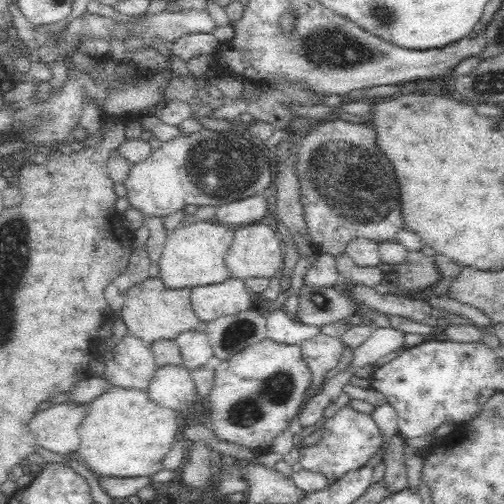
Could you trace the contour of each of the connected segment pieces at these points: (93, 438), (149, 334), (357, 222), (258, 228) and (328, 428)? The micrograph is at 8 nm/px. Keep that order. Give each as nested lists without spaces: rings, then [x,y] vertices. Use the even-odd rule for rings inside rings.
[[[112,387],[88,403],[86,416],[77,428],[80,438],[75,458],[83,463],[96,476],[114,476],[118,478],[134,478],[151,476],[164,469],[162,460],[178,438],[178,414],[169,408],[160,406],[150,400],[145,390],[137,388]]]
[[[159,276],[148,277],[144,282],[131,286],[121,310],[128,333],[150,347],[158,340],[175,340],[182,332],[196,329],[201,320],[192,308],[190,297],[191,288],[166,288]]]
[[[330,118],[314,122],[310,130],[301,138],[295,159],[295,172],[300,185],[304,220],[308,236],[312,239],[317,252],[327,252],[336,257],[346,250],[348,240],[368,238],[381,243],[392,241],[396,233],[403,228],[403,209],[398,202],[400,192],[394,178],[392,164],[376,146],[376,132],[366,124],[352,124]]]
[[[261,222],[239,225],[235,228],[234,240],[224,257],[232,278],[272,278],[284,266],[284,246],[273,224]]]
[[[348,404],[331,417],[324,419],[319,427],[323,431],[320,442],[306,447],[301,445],[297,450],[298,461],[304,470],[321,472],[329,483],[338,480],[346,472],[364,466],[382,445],[382,434],[372,415],[360,413]]]

